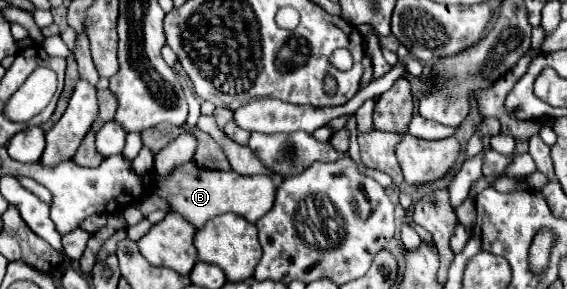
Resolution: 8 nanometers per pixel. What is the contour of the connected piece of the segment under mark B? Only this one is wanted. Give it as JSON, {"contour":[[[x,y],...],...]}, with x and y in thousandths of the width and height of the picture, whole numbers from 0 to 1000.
{"contour":[[[335,557],[325,578],[314,578],[303,612],[279,626],[272,661],[300,696],[303,730],[325,744],[325,758],[332,758],[342,785],[353,792],[363,765],[392,737],[416,737],[441,772],[451,772],[480,723],[487,689],[487,647],[490,633],[473,606],[430,612],[413,592],[360,592]]]}

